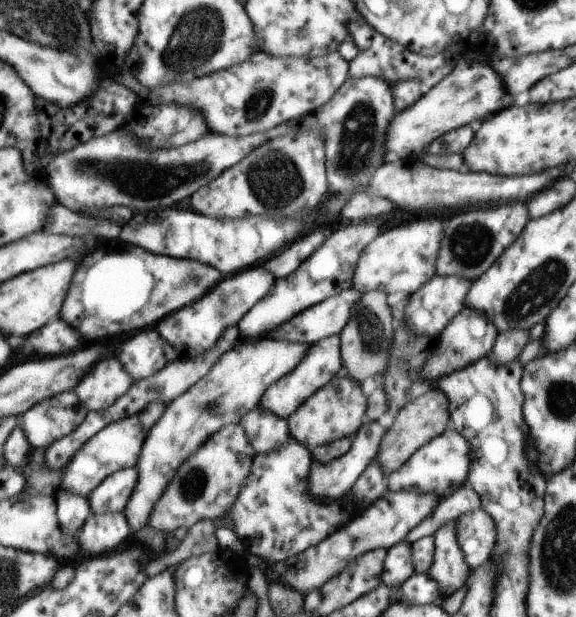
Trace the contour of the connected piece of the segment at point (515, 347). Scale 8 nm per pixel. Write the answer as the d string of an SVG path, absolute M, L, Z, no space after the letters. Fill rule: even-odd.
M511 329L498 333L487 354L490 363L496 367L503 367L518 358L521 349L528 342L528 331Z

